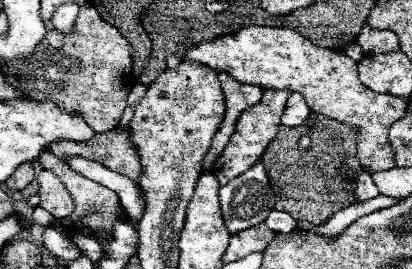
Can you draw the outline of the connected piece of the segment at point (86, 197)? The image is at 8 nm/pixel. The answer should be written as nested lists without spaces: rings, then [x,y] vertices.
[[[41,151],[39,163],[41,163],[43,169],[55,173],[55,175],[63,181],[65,189],[69,191],[69,195],[73,197],[75,209],[73,209],[73,213],[67,217],[67,219],[69,219],[69,225],[67,225],[69,231],[71,231],[71,233],[83,233],[83,235],[95,237],[103,247],[107,247],[109,241],[111,241],[111,229],[115,227],[115,223],[123,221],[123,207],[121,207],[119,197],[117,197],[111,189],[107,189],[107,187],[103,187],[103,185],[97,185],[95,181],[85,179],[83,175],[75,173],[69,165],[65,165],[61,159],[57,159],[51,151]]]

